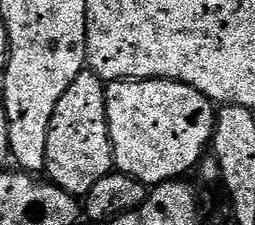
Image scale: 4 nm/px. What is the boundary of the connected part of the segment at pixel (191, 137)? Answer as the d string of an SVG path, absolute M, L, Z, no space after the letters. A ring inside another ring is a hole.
M111 81L106 85L106 118L108 119L108 127L110 128L110 142L112 143L112 151L114 152L114 169L119 173L127 173L128 176L134 177L141 181L147 187L155 185L163 185L166 181L185 178L186 172L190 168L197 166L203 160L204 154L207 152L208 146L211 144L214 136L214 115L216 112L215 102L209 101L203 93L196 91L192 87L188 87L183 81Z

